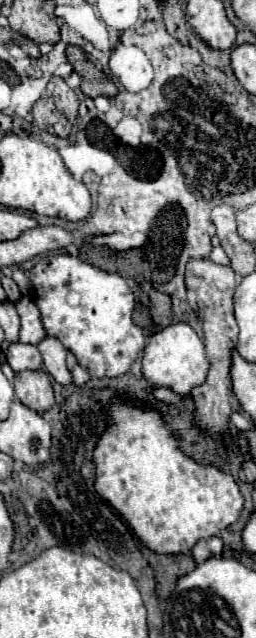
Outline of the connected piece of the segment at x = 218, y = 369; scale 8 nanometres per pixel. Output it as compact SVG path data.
M193 259L186 264L185 283L187 287L187 301L194 306L199 315L201 327L203 327L203 339L207 357L211 363L209 375L203 385L191 389L191 397L197 405L197 421L205 425L211 433L221 433L225 437L225 443L229 441L229 415L233 411L231 397L231 363L233 363L233 351L237 343L237 321L233 317L233 291L239 285L239 277L231 267L215 265L209 259Z

